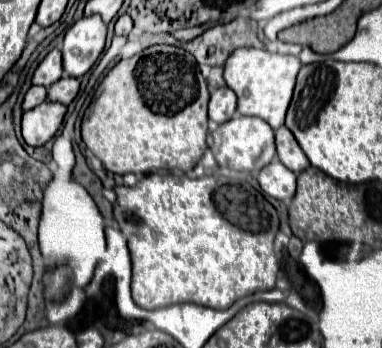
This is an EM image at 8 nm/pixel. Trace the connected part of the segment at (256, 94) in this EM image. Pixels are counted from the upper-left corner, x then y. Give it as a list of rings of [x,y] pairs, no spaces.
[[[236,48],[224,64],[224,82],[238,96],[238,114],[258,116],[266,120],[274,130],[284,124],[284,114],[292,98],[300,60],[288,54],[274,54],[258,48]]]

